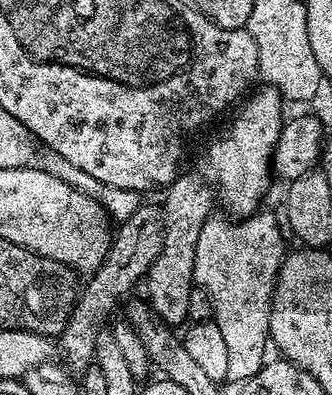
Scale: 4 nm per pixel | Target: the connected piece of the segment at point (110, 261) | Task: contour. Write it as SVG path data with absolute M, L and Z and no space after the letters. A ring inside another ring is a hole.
M142 204L127 221L116 227L103 264L88 275L89 283L82 290L80 287L73 308L69 311L69 322L59 336L59 358L61 354L60 361L67 371L85 372L94 365L95 343L98 331L102 329L101 322L116 308L117 297L131 293L133 285L136 282L138 285L148 274L155 256L159 256L163 248L164 231L165 221L161 219L161 210L149 204Z

